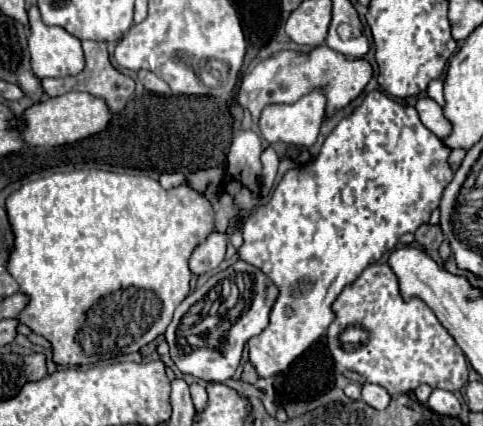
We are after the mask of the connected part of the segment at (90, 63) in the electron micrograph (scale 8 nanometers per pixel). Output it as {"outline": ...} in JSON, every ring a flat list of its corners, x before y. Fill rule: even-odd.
{"outline":[[82,40,82,48,84,48,84,58,86,58,86,66,80,74,76,76,64,76,64,78,44,78,42,80,42,88,48,96,60,96,72,90,80,90,80,92,88,92,90,96,96,96,100,100,104,100,108,104,108,110,120,112,126,102,130,100,132,92,134,92,134,80,124,76,122,72,118,72,108,58,108,48,106,42,94,42,94,40]]}

